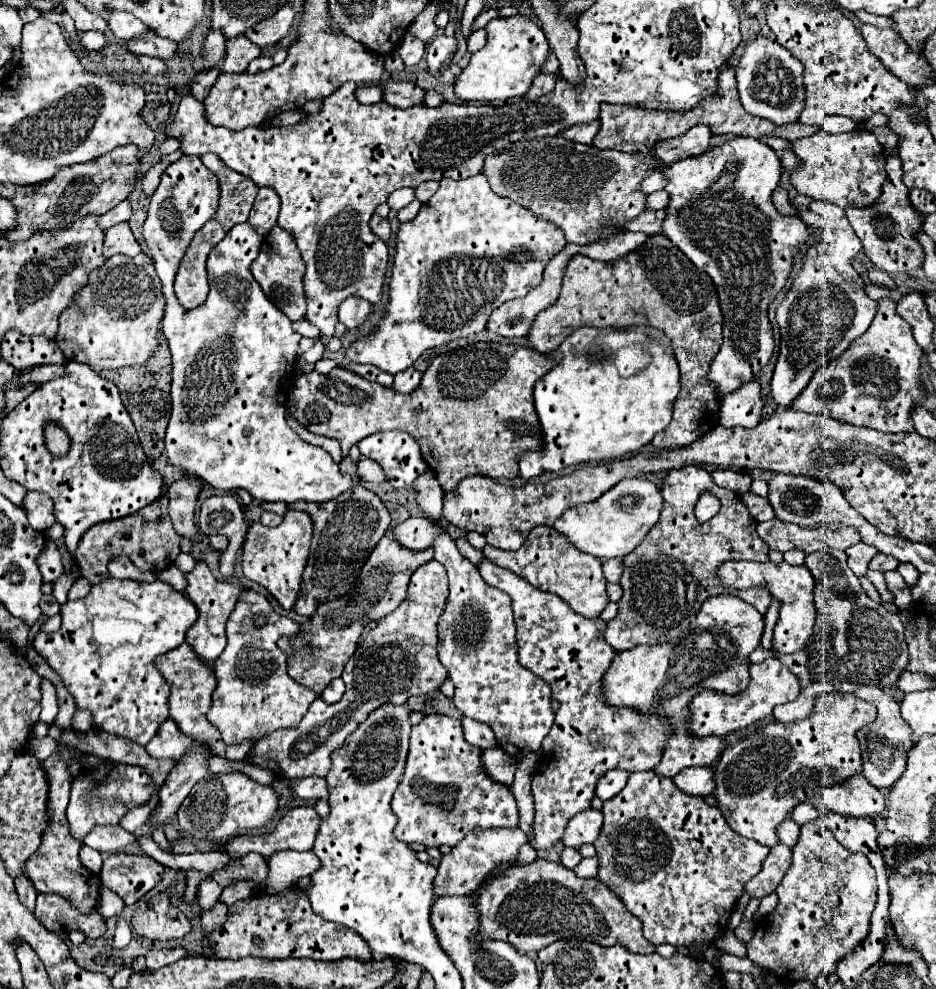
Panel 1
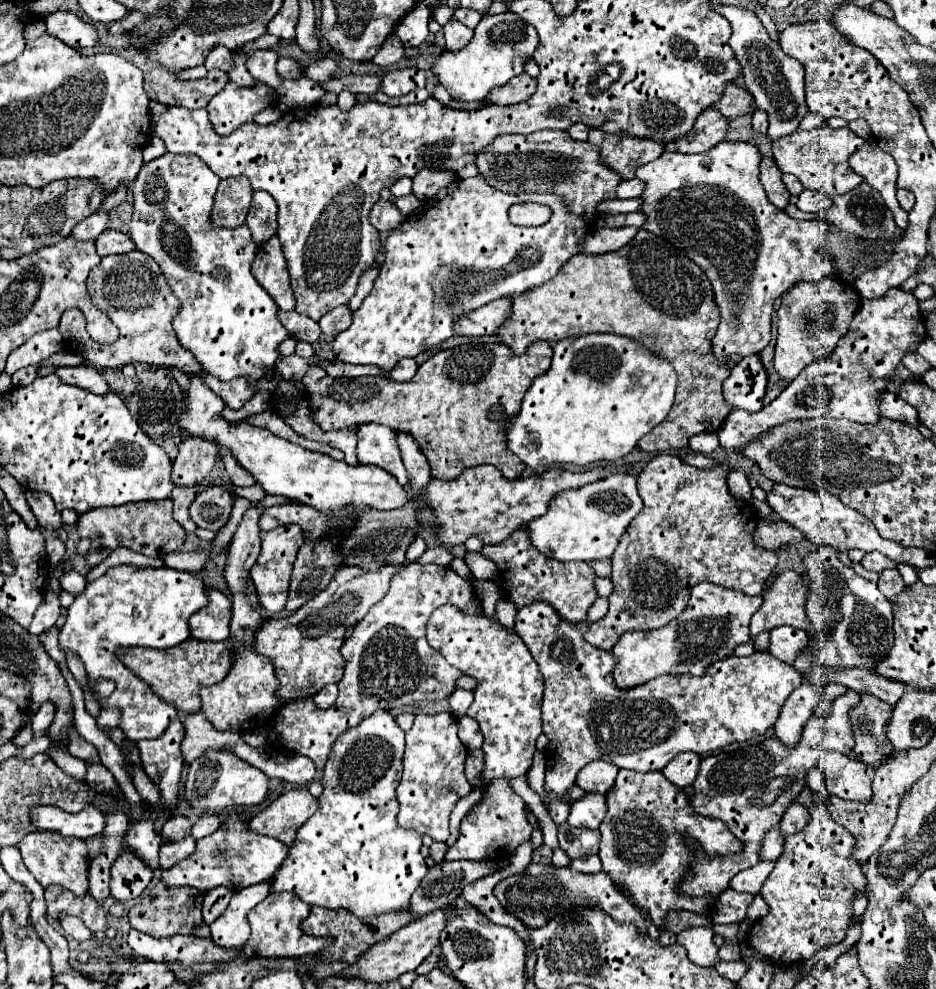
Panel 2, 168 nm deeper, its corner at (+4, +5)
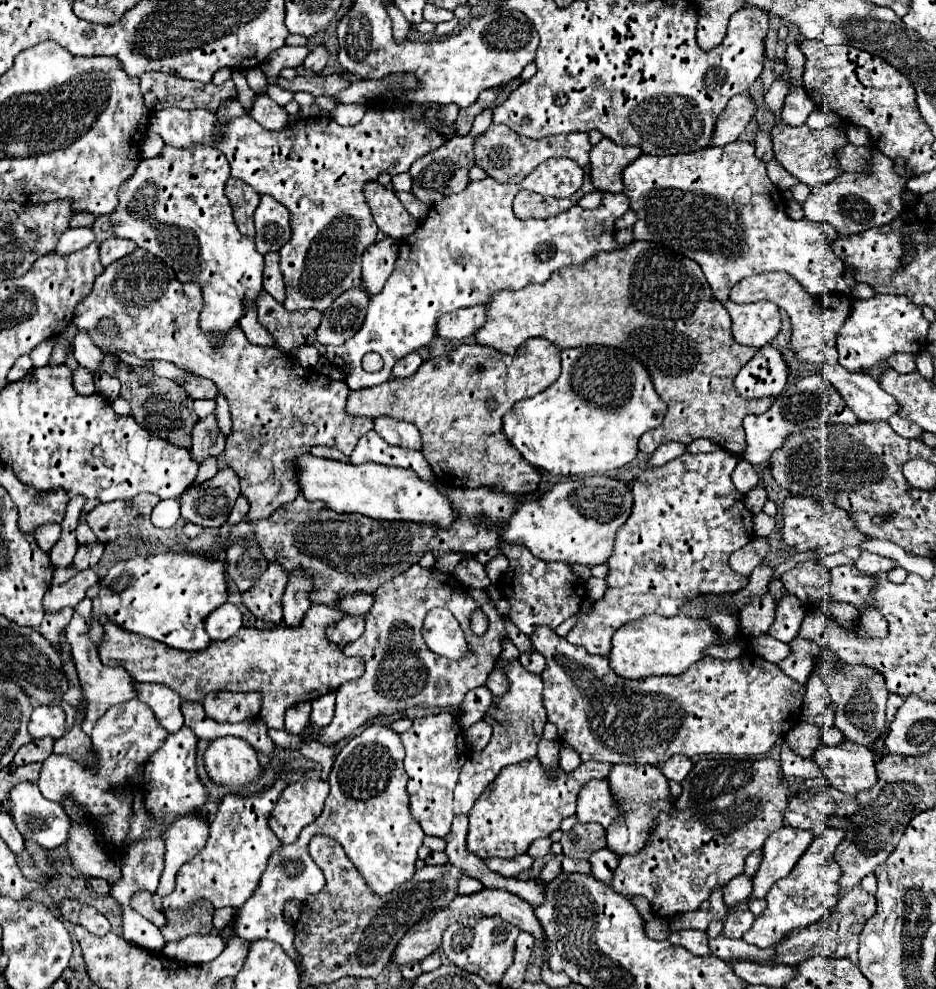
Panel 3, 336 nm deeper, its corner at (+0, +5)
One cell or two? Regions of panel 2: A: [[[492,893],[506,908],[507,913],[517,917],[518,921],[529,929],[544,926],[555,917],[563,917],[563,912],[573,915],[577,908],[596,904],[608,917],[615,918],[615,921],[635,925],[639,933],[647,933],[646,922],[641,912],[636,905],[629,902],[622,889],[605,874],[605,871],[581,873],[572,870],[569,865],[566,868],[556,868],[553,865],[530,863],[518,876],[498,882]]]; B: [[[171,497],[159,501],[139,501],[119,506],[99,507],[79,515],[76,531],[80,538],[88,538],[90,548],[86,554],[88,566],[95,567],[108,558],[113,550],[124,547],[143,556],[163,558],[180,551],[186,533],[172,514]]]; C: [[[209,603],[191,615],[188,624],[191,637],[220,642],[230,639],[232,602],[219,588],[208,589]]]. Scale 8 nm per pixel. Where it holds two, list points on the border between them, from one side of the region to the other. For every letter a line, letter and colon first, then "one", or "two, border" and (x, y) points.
A: one
B: one
C: one

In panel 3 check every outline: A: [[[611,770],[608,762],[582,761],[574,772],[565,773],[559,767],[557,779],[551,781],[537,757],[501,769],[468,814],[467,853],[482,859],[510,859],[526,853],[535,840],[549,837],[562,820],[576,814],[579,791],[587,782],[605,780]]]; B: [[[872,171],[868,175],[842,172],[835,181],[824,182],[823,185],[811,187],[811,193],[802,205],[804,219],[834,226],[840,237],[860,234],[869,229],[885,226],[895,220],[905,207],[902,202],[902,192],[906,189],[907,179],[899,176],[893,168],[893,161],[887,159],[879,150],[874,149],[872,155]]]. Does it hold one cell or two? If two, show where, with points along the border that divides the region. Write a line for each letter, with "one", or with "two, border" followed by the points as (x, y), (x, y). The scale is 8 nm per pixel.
A: one
B: one

